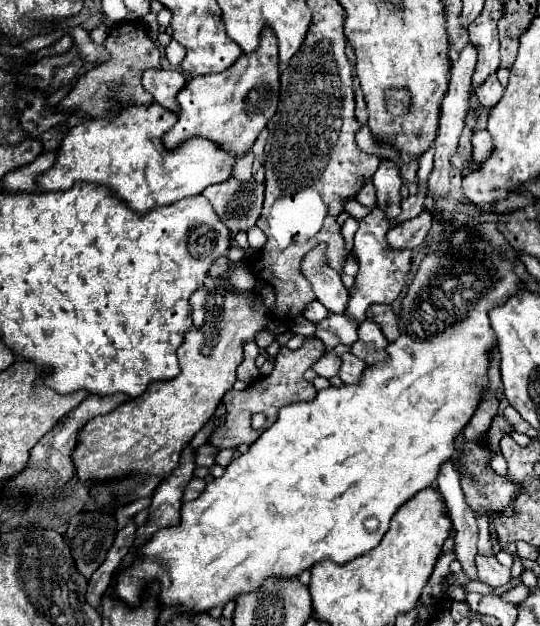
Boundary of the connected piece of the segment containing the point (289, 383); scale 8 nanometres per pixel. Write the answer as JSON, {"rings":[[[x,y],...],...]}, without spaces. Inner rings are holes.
{"rings":[[[311,339],[309,343],[305,343],[303,347],[299,347],[297,351],[291,351],[287,347],[281,347],[279,349],[279,355],[275,359],[275,369],[271,375],[267,377],[259,377],[249,389],[245,391],[235,391],[231,389],[225,397],[223,397],[223,403],[227,407],[227,419],[223,425],[219,425],[215,429],[215,433],[211,435],[209,443],[213,443],[215,447],[219,449],[225,449],[225,447],[237,447],[241,443],[255,443],[255,439],[261,435],[263,429],[253,429],[251,427],[251,415],[253,413],[263,413],[267,417],[267,423],[265,423],[265,429],[275,423],[277,419],[277,413],[281,407],[285,405],[291,405],[291,403],[301,403],[301,401],[313,401],[315,399],[315,393],[317,389],[313,387],[313,383],[309,383],[303,373],[307,369],[313,367],[315,361],[319,361],[319,357],[323,357],[325,353],[325,345],[317,339]]]}

